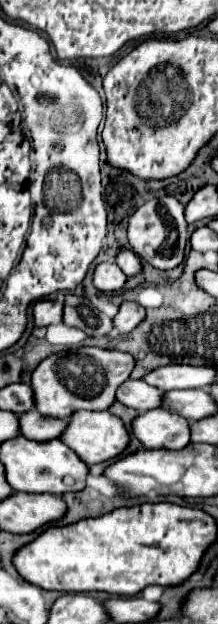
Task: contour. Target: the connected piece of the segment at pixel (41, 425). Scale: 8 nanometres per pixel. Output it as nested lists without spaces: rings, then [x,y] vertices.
[[[36,409],[20,415],[20,431],[30,441],[60,439],[60,435],[64,433],[64,427],[68,427],[66,419],[46,417],[46,415],[40,415]]]

